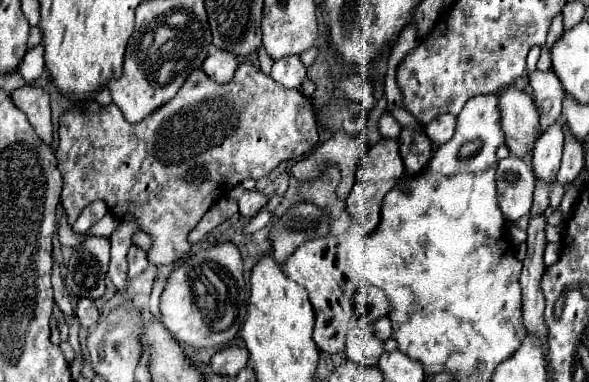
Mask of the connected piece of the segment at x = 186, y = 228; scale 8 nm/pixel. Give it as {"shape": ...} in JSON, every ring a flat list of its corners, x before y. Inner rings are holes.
{"shape":[[246,61,238,65,228,85,216,85,202,69,196,69,172,101,140,123,128,123,114,103,102,107,96,101,92,101,86,111,76,107,62,115,60,145,56,149,58,169,64,177,60,203,72,225,86,205,102,199,118,221,136,221,140,231,150,235,152,245,146,255,152,265,172,265,190,251,192,243,188,241,188,233,214,201,222,199,246,177,260,179,270,175,284,161,302,159,314,149,316,141,318,129,310,99,298,89,282,87]]}

